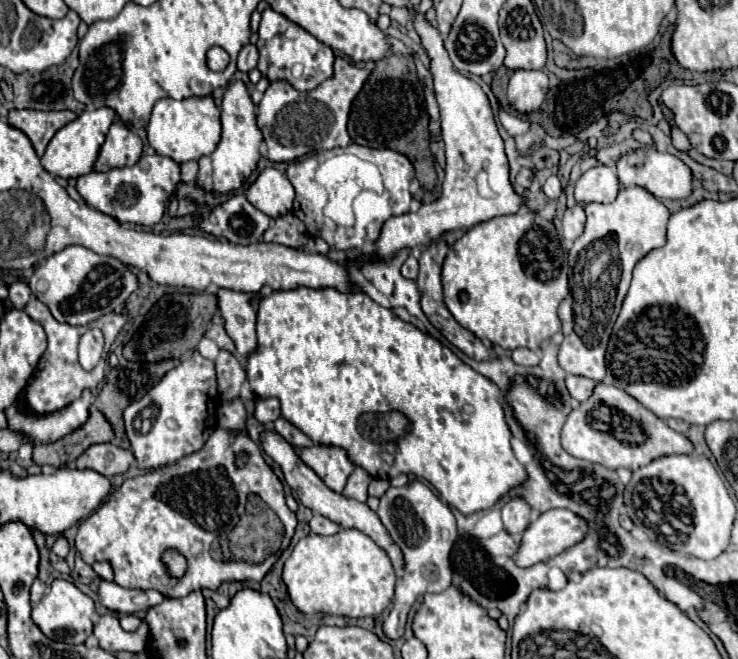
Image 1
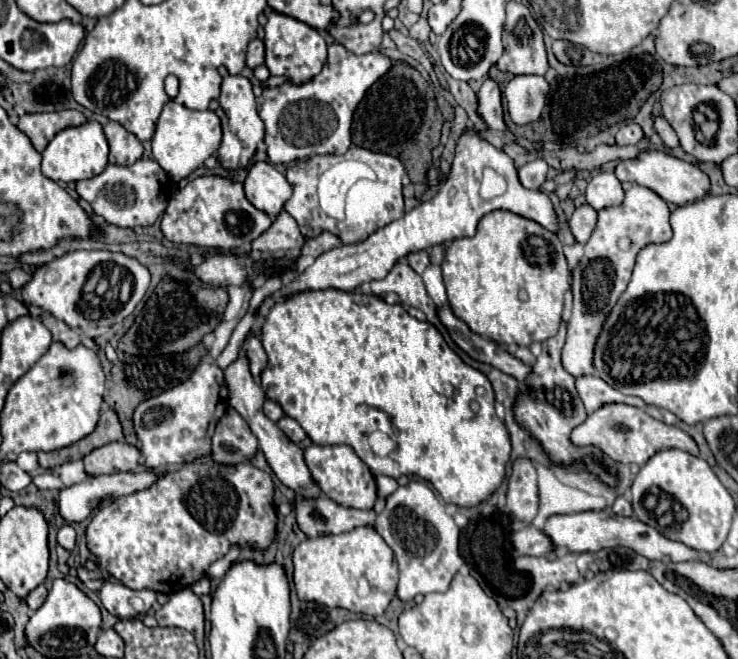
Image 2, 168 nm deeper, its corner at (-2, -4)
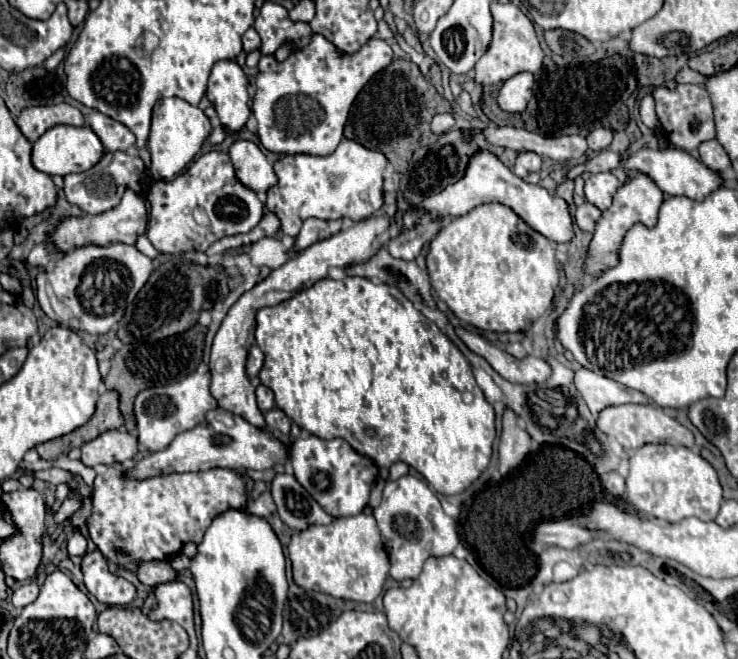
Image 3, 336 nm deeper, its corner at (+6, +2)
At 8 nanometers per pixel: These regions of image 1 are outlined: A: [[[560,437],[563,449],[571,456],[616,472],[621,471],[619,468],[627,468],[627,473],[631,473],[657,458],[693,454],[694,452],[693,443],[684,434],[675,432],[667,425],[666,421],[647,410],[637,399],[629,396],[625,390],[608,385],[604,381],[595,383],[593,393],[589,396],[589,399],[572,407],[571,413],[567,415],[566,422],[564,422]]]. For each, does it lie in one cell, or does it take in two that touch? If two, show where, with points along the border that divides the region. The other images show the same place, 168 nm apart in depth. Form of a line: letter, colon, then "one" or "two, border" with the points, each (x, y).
A: one

